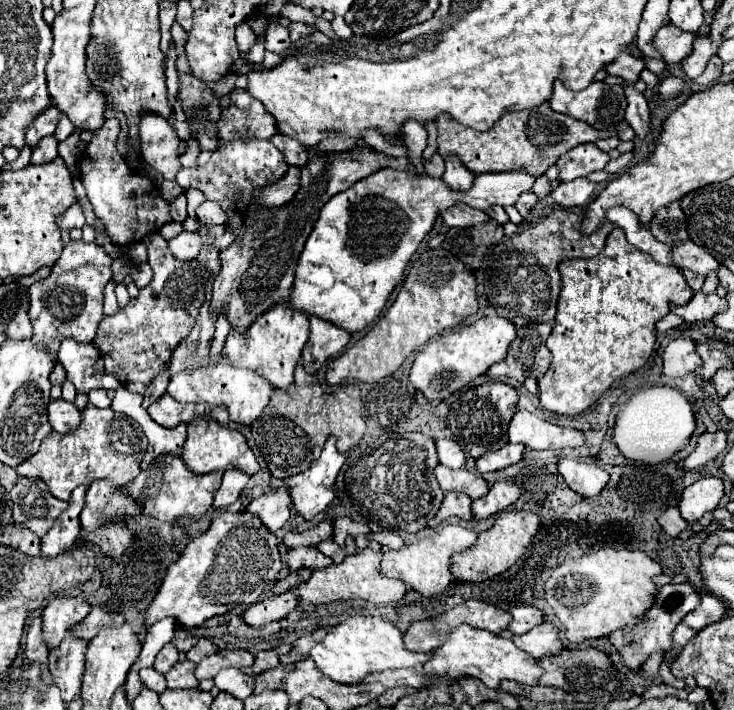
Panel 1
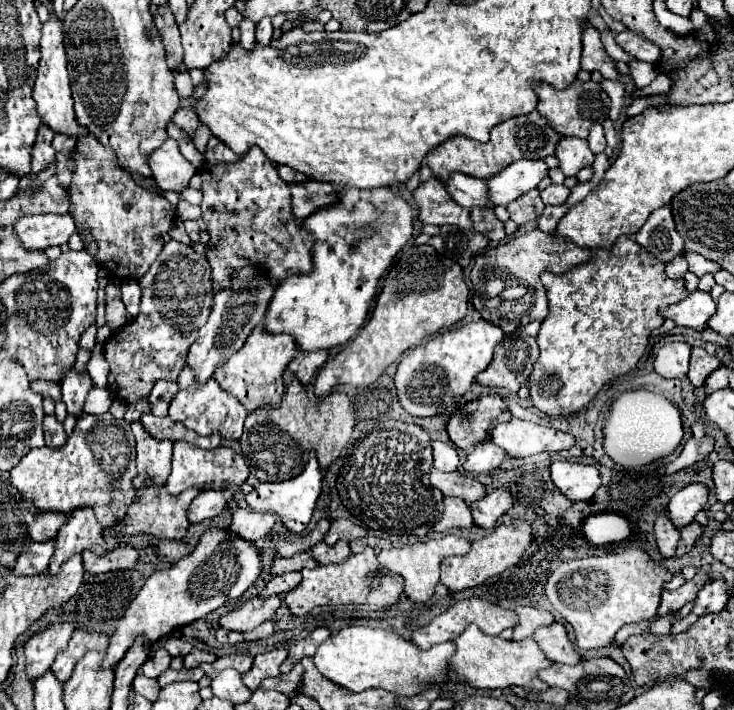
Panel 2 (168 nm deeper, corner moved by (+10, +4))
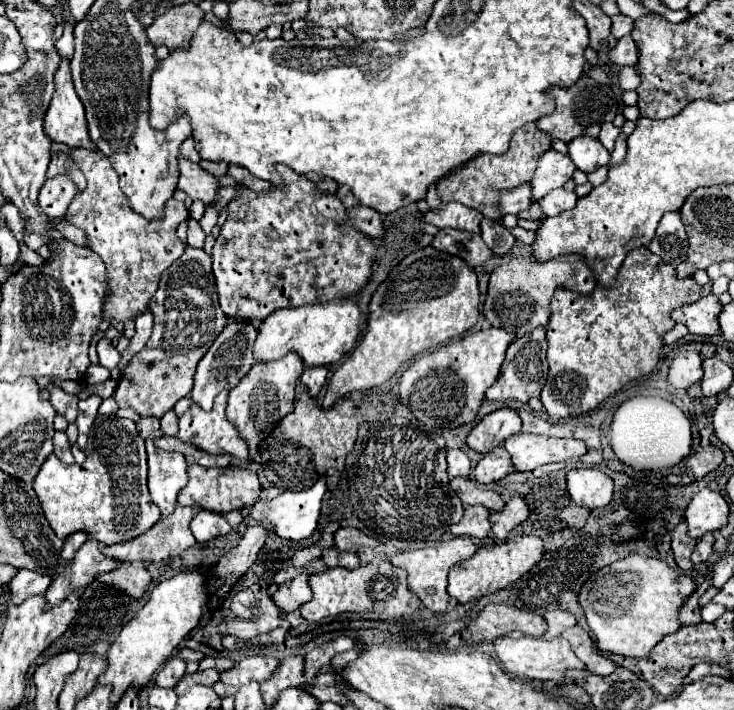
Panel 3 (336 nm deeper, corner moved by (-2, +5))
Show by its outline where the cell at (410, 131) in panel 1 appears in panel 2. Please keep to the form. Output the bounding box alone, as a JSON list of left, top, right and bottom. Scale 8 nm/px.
[414,178,472,230]

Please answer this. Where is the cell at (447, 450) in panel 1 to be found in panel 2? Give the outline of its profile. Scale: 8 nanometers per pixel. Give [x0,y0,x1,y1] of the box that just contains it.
[432,442,458,472]

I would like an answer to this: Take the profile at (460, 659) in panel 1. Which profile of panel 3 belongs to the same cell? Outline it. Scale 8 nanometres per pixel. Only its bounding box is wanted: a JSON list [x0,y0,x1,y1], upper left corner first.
[492,637,584,681]

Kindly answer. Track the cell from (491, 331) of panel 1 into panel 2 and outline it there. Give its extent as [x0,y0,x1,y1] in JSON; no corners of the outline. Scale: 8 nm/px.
[394,320,502,418]

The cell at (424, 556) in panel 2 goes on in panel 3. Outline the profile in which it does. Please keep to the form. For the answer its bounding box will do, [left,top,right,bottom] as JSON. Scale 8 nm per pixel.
[390,537,478,613]

